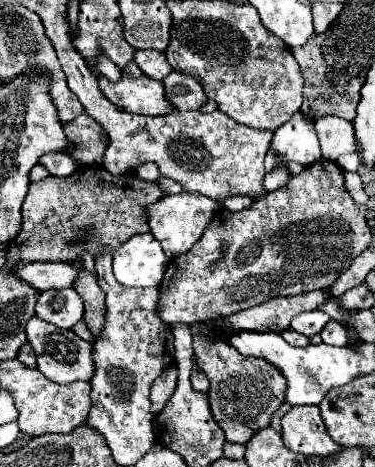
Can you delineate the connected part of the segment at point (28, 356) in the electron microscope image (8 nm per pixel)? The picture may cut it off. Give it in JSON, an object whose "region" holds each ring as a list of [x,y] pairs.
{"region":[[[25,343],[25,345],[19,349],[17,359],[19,359],[25,367],[31,367],[31,369],[37,365],[37,363],[35,363],[35,353],[33,353],[33,349],[31,349],[29,343]]]}

